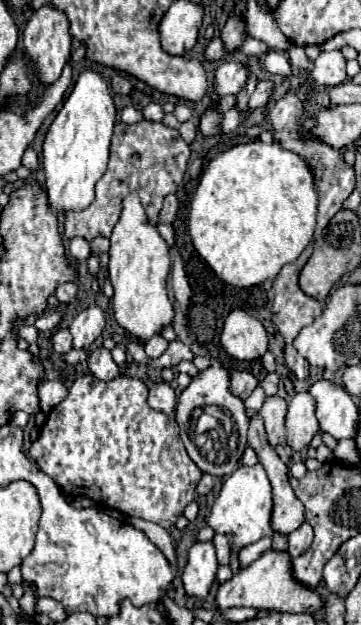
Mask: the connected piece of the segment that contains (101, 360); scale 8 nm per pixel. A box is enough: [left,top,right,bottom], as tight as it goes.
[88,347,118,383]

